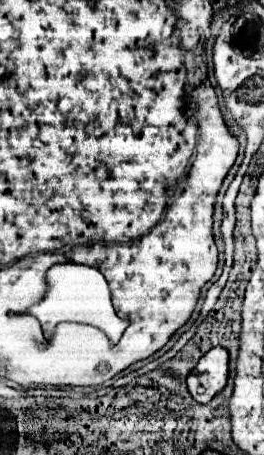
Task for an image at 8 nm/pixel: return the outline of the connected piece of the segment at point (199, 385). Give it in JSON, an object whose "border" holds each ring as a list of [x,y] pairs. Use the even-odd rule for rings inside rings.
{"border":[[[211,348],[195,366],[195,370],[187,378],[187,388],[191,396],[207,404],[217,392],[223,390],[229,374],[229,354],[225,348]]]}

